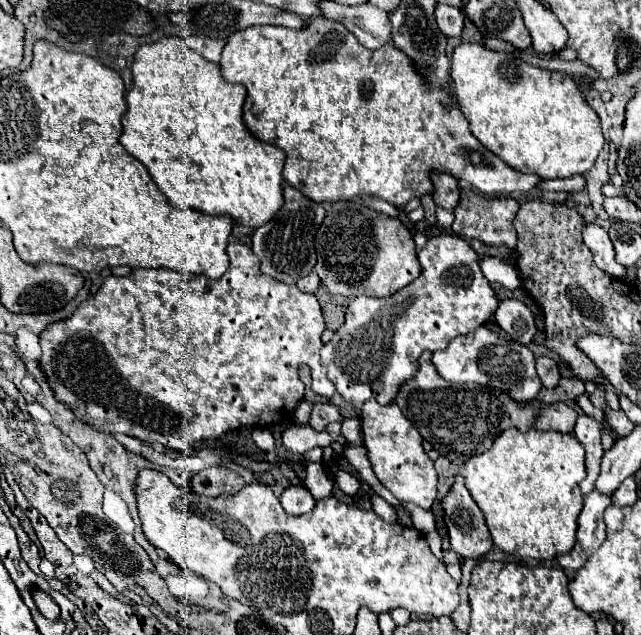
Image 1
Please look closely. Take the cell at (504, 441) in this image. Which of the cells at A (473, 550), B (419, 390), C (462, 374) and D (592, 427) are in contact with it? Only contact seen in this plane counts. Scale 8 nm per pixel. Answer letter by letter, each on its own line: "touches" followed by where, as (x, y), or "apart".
A: touches (479, 508)
B: touches (494, 439)
C: apart
D: touches (584, 462)

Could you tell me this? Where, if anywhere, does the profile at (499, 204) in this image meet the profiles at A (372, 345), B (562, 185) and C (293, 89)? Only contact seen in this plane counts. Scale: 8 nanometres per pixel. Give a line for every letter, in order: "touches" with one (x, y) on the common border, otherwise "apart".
A: touches (459, 236)
B: apart
C: touches (487, 194)

